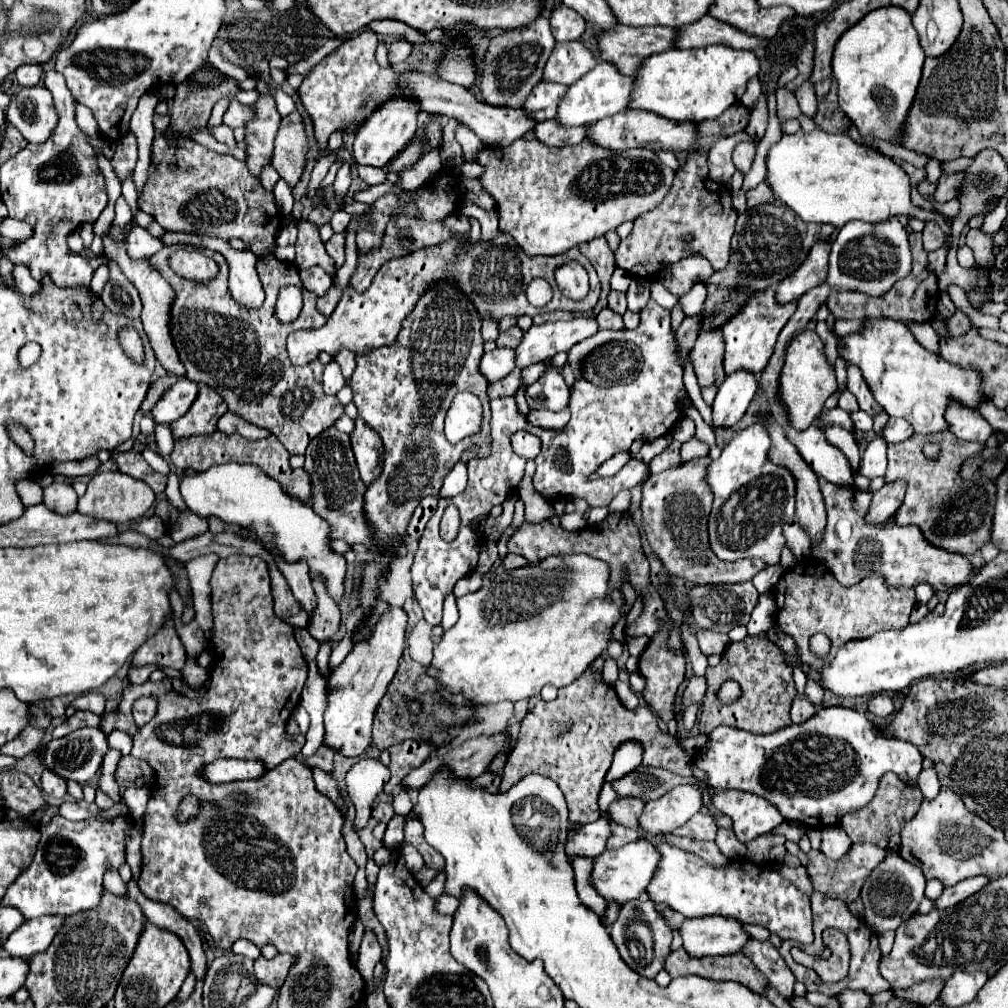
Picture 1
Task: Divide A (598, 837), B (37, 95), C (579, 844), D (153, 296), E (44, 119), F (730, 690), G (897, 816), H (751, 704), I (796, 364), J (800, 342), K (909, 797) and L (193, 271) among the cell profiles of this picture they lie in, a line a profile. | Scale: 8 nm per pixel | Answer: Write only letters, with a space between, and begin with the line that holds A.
A C
B E
D
F
G K
H
I J
L

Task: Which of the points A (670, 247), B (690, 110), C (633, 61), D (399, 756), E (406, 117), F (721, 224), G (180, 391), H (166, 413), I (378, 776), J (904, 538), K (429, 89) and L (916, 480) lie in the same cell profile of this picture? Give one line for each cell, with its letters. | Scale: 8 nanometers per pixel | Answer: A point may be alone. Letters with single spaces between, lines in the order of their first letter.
A F
B
C
D
E
G H
I
J
K
L

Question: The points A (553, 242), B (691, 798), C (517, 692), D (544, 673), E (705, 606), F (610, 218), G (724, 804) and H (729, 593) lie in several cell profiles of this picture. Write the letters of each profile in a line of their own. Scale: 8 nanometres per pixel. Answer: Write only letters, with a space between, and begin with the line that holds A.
A F
B
C D
E H
G

